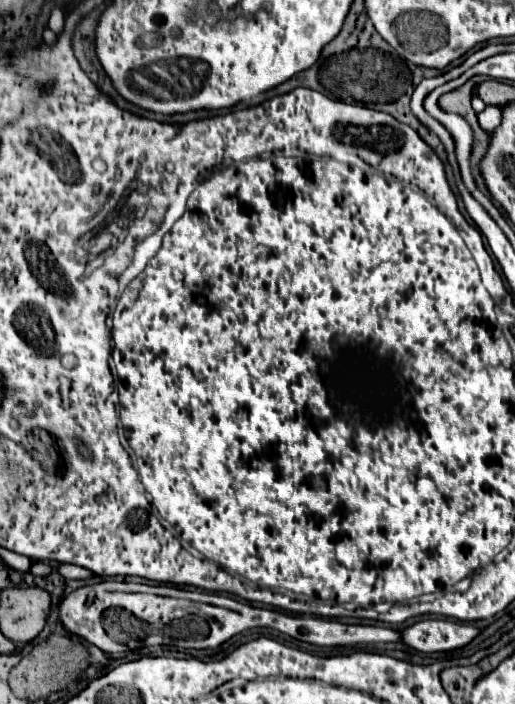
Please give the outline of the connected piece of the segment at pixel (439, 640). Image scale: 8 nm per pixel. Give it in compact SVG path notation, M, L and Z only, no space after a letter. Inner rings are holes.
M422 620L404 630L400 636L410 648L420 652L448 652L470 644L480 634L478 628L452 620Z

